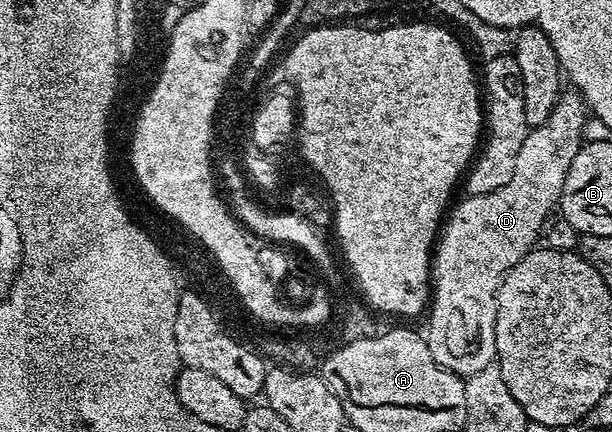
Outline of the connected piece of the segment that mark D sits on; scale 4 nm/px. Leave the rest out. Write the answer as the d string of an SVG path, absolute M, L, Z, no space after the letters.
M560 94L545 125L528 130L509 182L493 193L467 195L459 204L456 202L438 236L433 251L431 320L425 338L429 353L454 375L466 377L481 373L481 369L496 362L499 286L503 277L539 243L539 230L556 210L569 165L573 165L573 157L577 157L585 142L583 127L589 118L589 108L582 95L570 94Z

